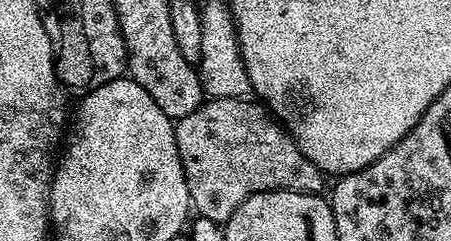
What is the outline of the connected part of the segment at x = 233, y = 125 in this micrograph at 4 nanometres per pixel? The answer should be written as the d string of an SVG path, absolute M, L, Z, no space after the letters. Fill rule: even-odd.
M244 98L239 100L205 99L194 114L175 121L178 158L188 187L188 198L201 217L223 225L243 202L240 196L260 192L260 184L276 180L264 168L264 148L244 148Z

